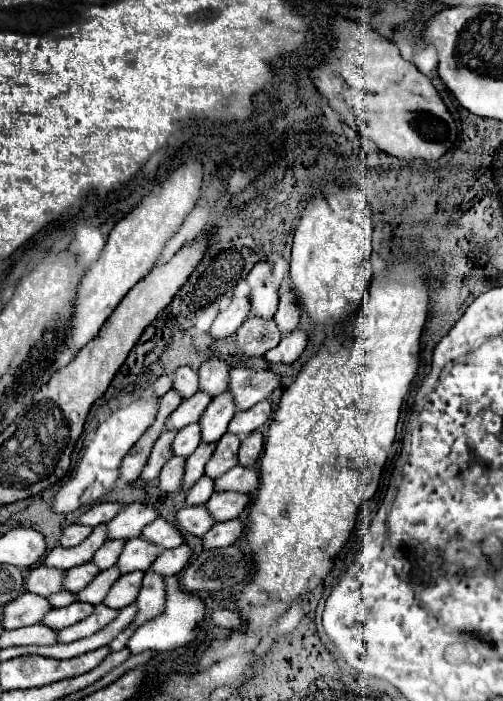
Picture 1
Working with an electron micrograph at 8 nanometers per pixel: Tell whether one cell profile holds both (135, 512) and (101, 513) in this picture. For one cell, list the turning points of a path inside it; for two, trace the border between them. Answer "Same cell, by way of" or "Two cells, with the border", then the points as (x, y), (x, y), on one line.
Two cells, with the border (105, 524), (108, 523), (110, 519), (113, 519), (117, 514), (119, 514), (120, 509), (123, 507), (123, 505)

